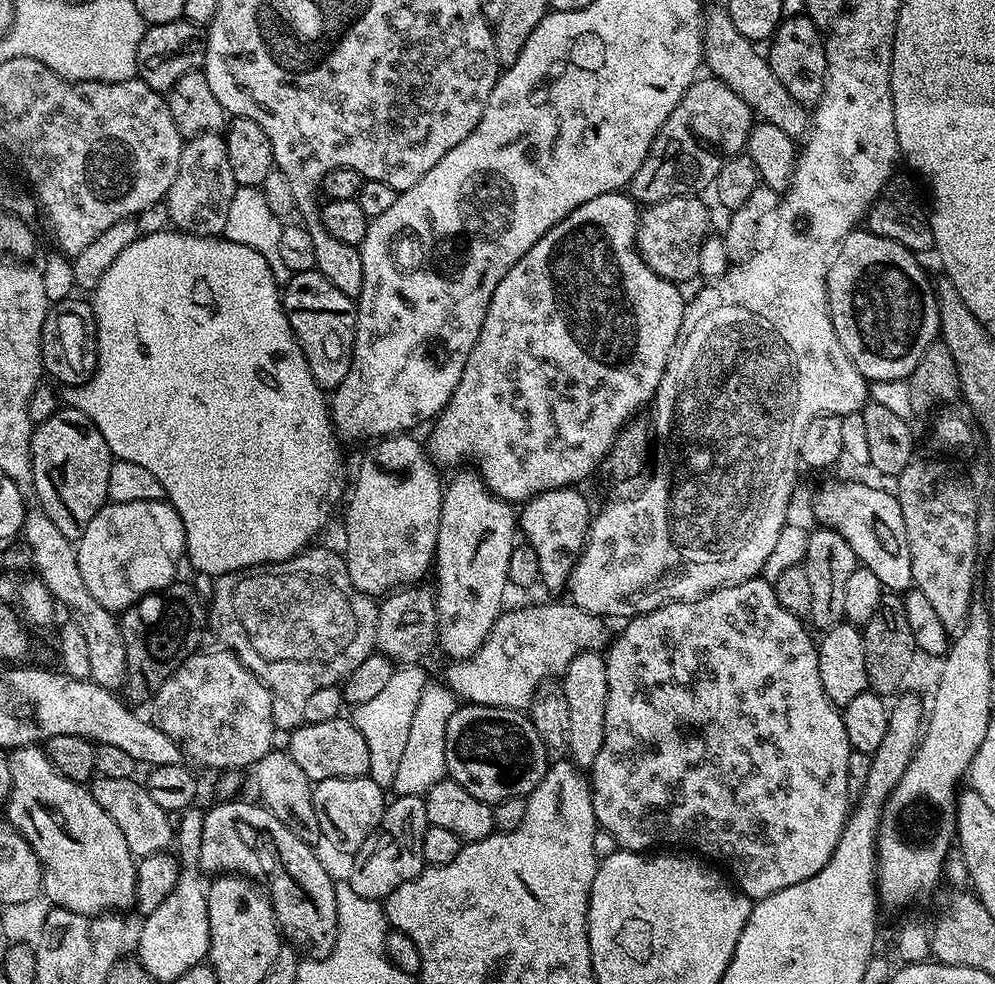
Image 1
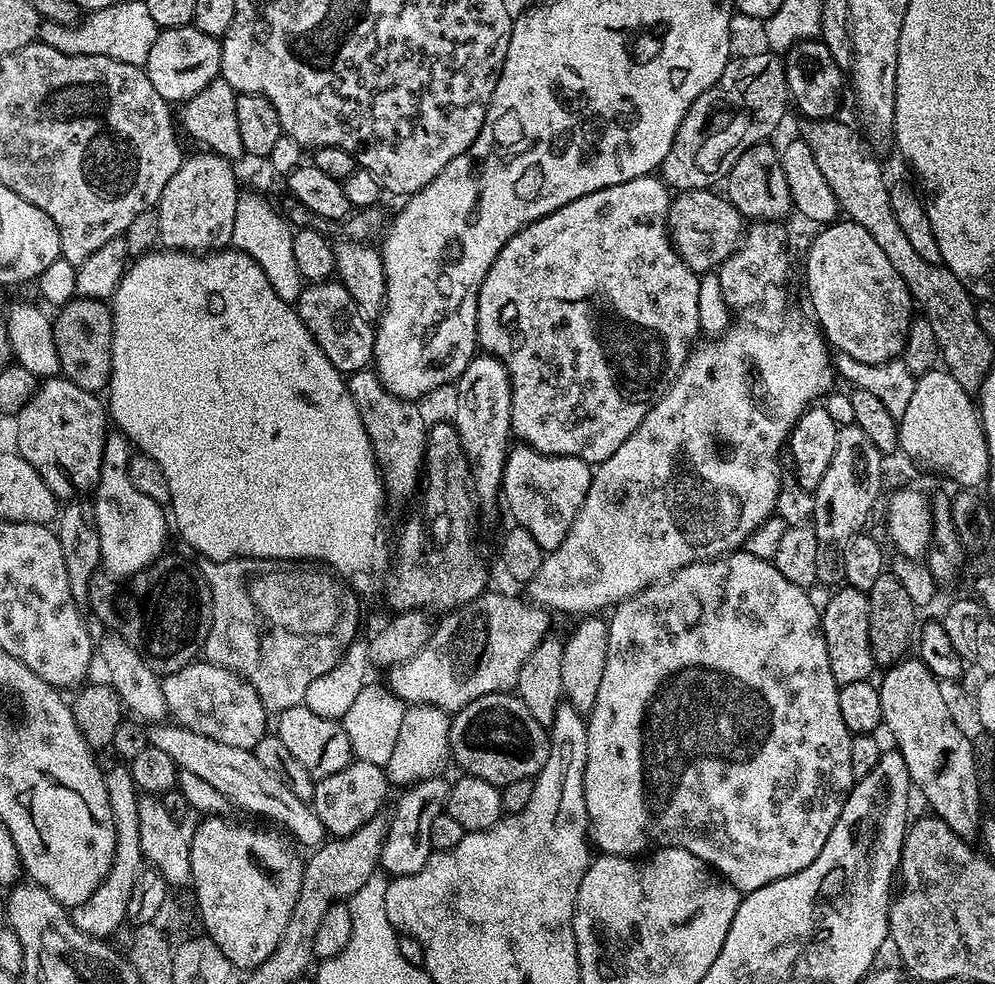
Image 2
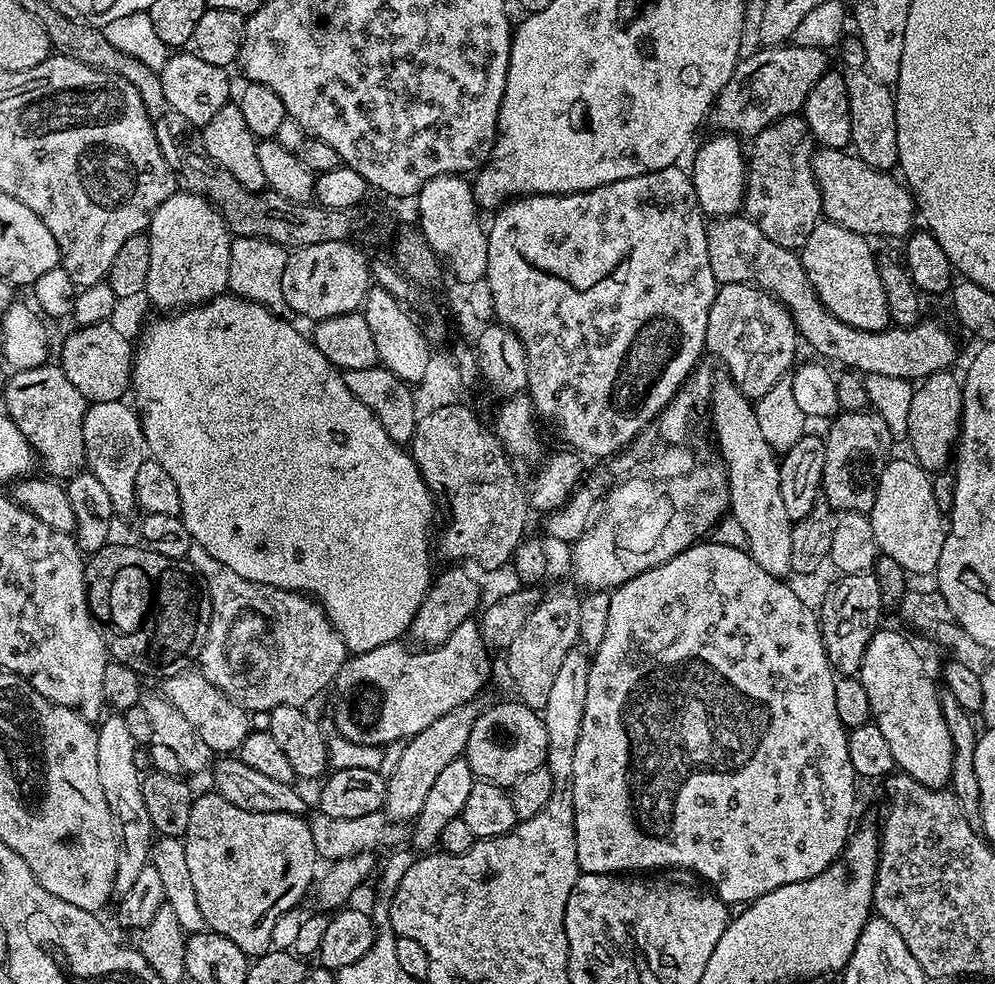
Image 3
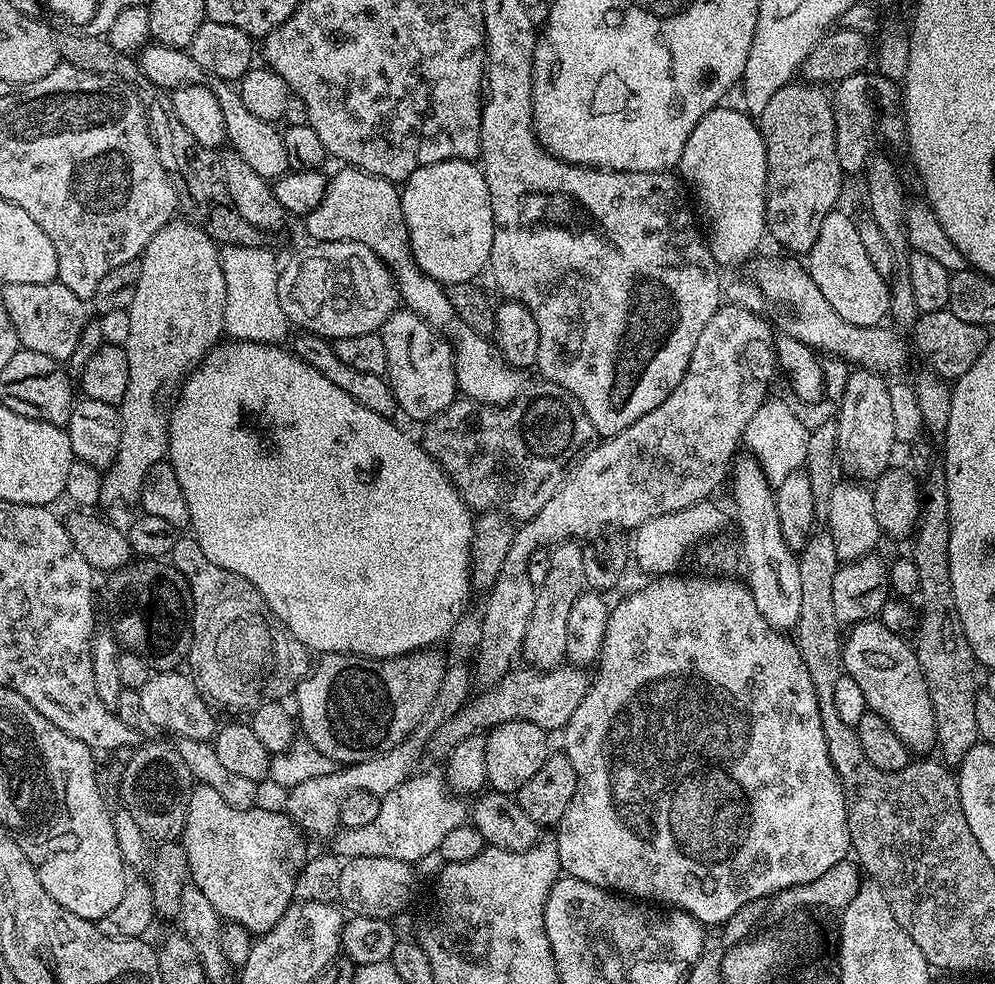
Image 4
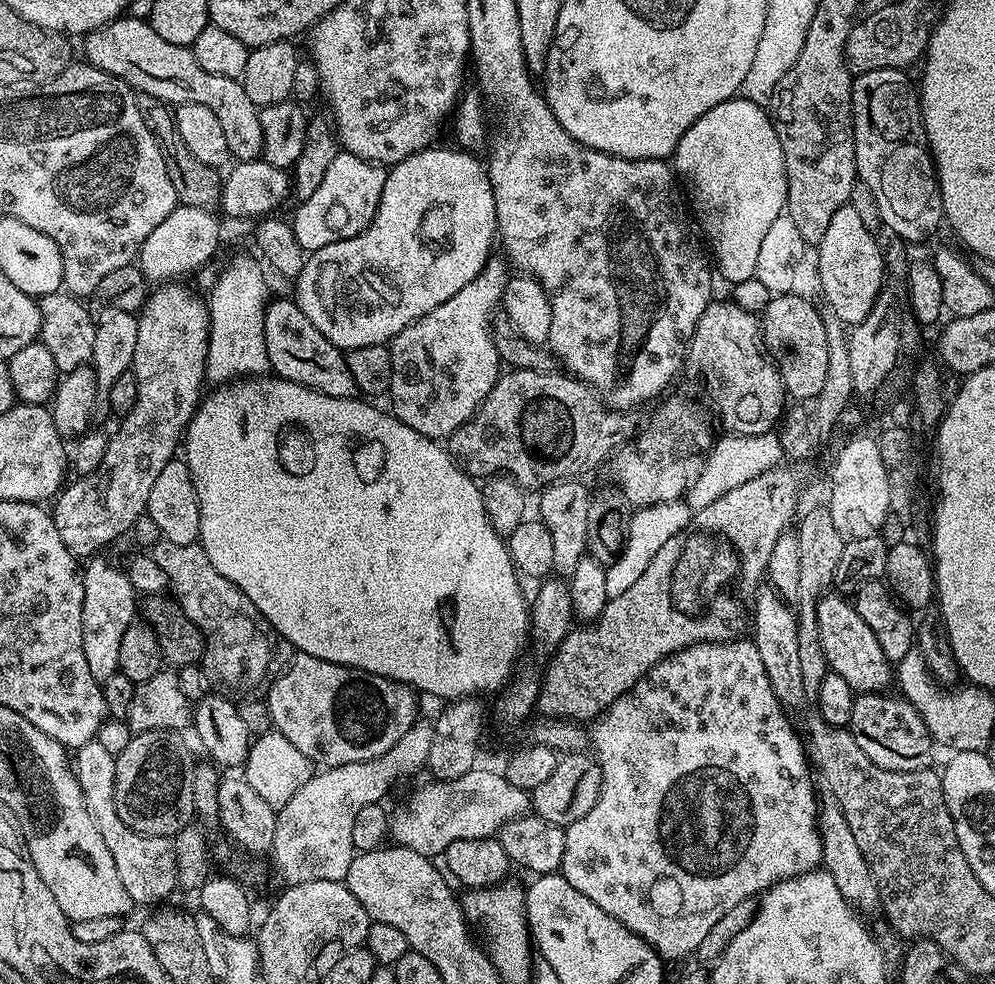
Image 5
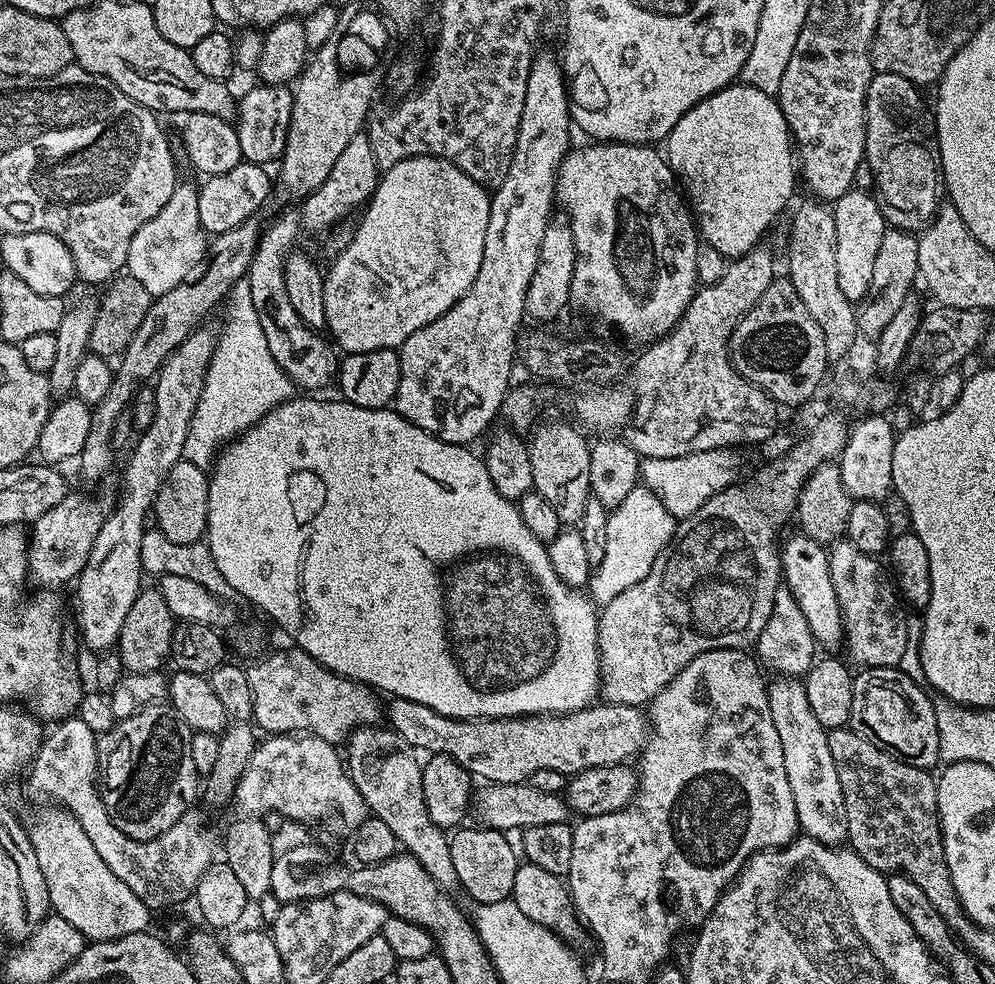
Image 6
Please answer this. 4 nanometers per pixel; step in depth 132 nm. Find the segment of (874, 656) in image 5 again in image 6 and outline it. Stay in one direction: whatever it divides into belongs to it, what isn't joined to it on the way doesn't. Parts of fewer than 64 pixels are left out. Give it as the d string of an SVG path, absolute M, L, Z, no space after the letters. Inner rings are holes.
M795 534L788 541L783 541L780 548L780 570L782 584L794 594L794 602L802 610L806 622L810 625L810 634L814 634L817 645L821 649L836 648L845 643L844 619L838 606L838 598L834 594L834 582L830 582L830 566L828 565L828 548L823 543L811 540L809 536Z

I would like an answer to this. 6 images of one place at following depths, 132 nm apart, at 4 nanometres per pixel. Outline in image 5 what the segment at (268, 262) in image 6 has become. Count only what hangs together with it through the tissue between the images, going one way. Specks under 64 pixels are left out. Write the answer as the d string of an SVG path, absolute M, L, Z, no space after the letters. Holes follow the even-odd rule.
M273 299L269 303L268 309L264 311L264 329L266 330L268 366L275 375L282 377L283 380L298 382L310 390L318 390L323 396L346 398L347 396L355 397L357 395L354 374L350 374L350 366L345 353L336 348L334 342L330 342L330 338L326 338L326 334L322 334L322 330L314 327L314 322L310 322L310 318L306 318L306 314L302 314L302 310L296 304L295 299Z

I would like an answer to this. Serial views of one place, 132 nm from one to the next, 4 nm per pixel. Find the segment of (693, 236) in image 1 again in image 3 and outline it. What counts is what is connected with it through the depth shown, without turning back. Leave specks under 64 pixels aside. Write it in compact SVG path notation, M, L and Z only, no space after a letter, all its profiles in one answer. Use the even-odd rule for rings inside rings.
M743 214L722 216L713 219L707 225L708 253L710 254L710 270L714 270L717 285L722 284L755 284L764 292L775 296L787 308L796 324L797 333L817 352L817 357L831 362L833 365L844 364L845 369L855 370L861 374L890 375L893 378L902 378L911 382L921 382L935 372L946 372L953 367L956 360L956 340L940 324L935 324L927 318L912 328L889 326L881 332L858 330L854 326L846 326L846 322L839 320L818 298L806 270L802 266L799 255L793 249L778 246L778 242L770 242L762 230L752 220Z

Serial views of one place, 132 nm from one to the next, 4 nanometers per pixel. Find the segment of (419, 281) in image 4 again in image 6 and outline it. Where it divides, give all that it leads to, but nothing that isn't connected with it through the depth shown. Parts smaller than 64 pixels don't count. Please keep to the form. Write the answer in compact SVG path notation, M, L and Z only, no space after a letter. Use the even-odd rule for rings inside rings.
M361 134L350 138L350 143L346 145L346 150L338 154L338 160L334 162L334 168L322 186L314 190L309 196L305 196L302 201L302 207L298 215L303 231L324 232L335 229L336 224L343 216L348 216L356 207L367 205L372 198L372 192L382 175L381 169L376 167L374 150L370 150L367 135ZM360 204L360 205L359 205ZM336 224L336 225L335 225ZM328 228L328 229L327 229Z

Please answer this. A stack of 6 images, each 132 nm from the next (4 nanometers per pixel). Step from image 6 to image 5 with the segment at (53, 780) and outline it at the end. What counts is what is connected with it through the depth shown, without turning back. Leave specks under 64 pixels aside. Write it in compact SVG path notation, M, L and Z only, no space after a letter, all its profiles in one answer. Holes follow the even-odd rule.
M97 738L86 742L82 747L75 749L74 752L74 771L78 786L82 786L82 794L88 803L90 814L102 834L106 838L106 846L110 854L114 854L114 862L118 866L118 878L122 878L122 886L126 886L126 894L130 894L133 905L150 904L149 906L159 905L167 901L168 895L172 891L177 891L178 881L176 878L176 850L173 841L166 836L143 836L141 832L135 832L122 818L118 818L118 810L114 802L114 774L116 773L116 757L113 749L108 749L103 744L103 739Z

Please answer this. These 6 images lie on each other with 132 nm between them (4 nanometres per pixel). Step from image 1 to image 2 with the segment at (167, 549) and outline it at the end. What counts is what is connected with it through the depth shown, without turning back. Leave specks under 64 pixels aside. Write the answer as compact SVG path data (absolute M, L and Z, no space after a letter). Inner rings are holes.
M112 430L105 435L104 465L100 471L100 482L94 489L96 502L91 505L98 540L101 542L100 563L103 571L125 578L131 578L155 565L165 551L164 539L168 536L168 528L170 532L165 509L154 502L154 498L146 498L146 494L134 490L134 482L130 482L128 463L132 461L133 455L133 445L123 432Z

